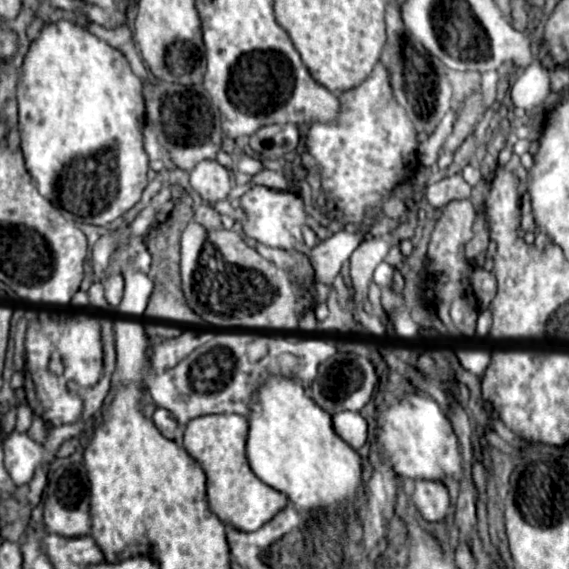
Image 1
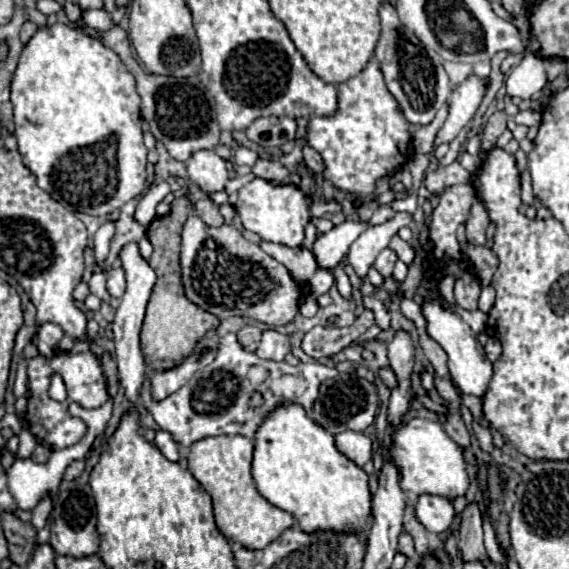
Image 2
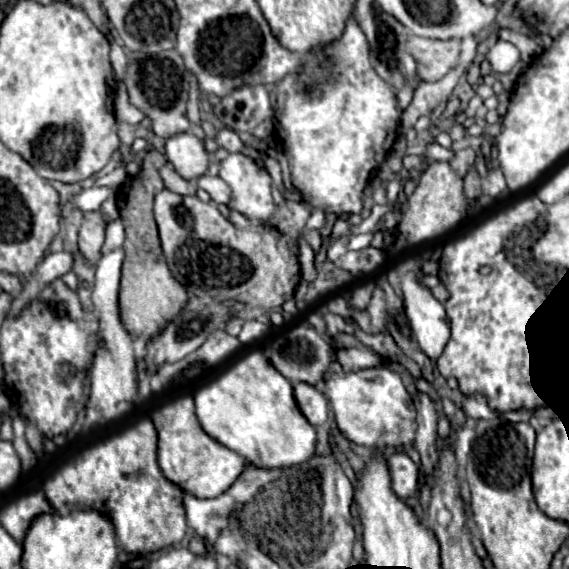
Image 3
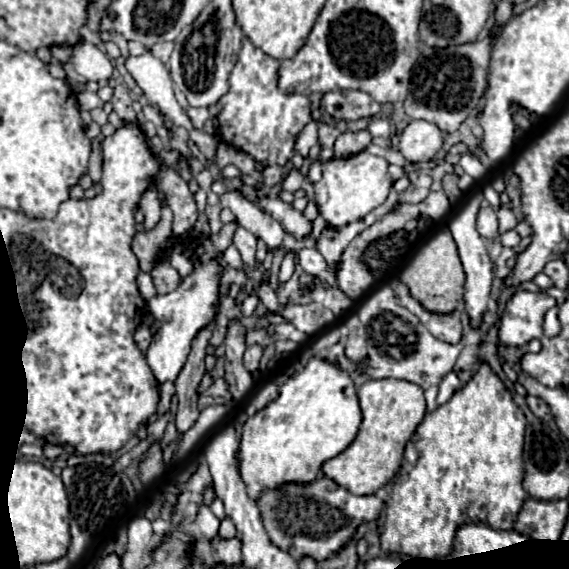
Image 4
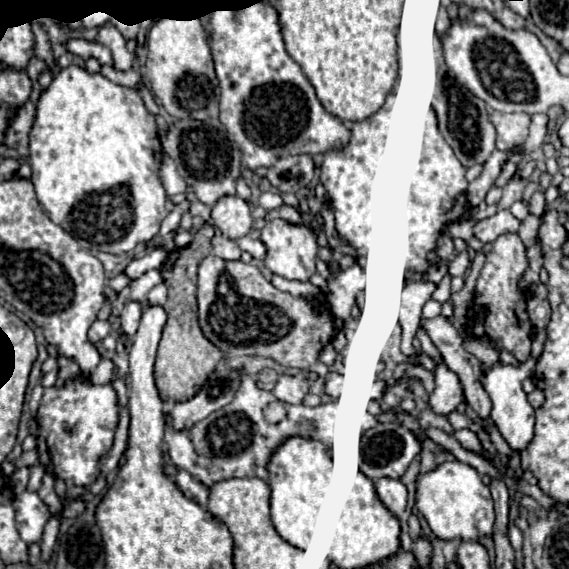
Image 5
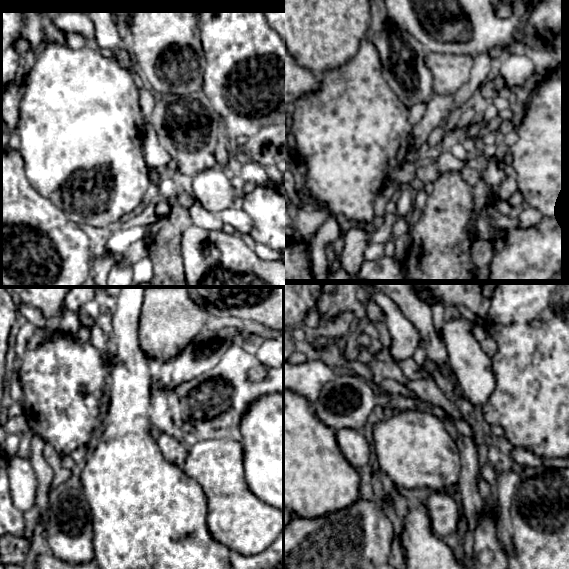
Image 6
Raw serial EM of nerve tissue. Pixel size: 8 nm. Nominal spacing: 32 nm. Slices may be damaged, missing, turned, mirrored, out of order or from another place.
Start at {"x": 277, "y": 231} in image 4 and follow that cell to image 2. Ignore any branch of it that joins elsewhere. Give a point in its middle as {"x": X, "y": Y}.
{"x": 362, "y": 253}

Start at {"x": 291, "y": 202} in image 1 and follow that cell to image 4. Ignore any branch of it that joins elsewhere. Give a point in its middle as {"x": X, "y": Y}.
{"x": 348, "y": 188}

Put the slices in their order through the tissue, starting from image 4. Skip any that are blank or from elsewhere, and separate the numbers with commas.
4, 2, 1, 5, 6, 3

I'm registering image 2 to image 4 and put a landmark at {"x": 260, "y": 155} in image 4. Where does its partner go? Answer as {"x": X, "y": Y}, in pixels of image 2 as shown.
{"x": 366, "y": 176}

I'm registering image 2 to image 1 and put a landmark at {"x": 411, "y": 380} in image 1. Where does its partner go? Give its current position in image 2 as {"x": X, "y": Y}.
{"x": 413, "y": 402}

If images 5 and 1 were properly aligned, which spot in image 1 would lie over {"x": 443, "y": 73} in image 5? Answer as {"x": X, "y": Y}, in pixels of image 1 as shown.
{"x": 399, "y": 31}

